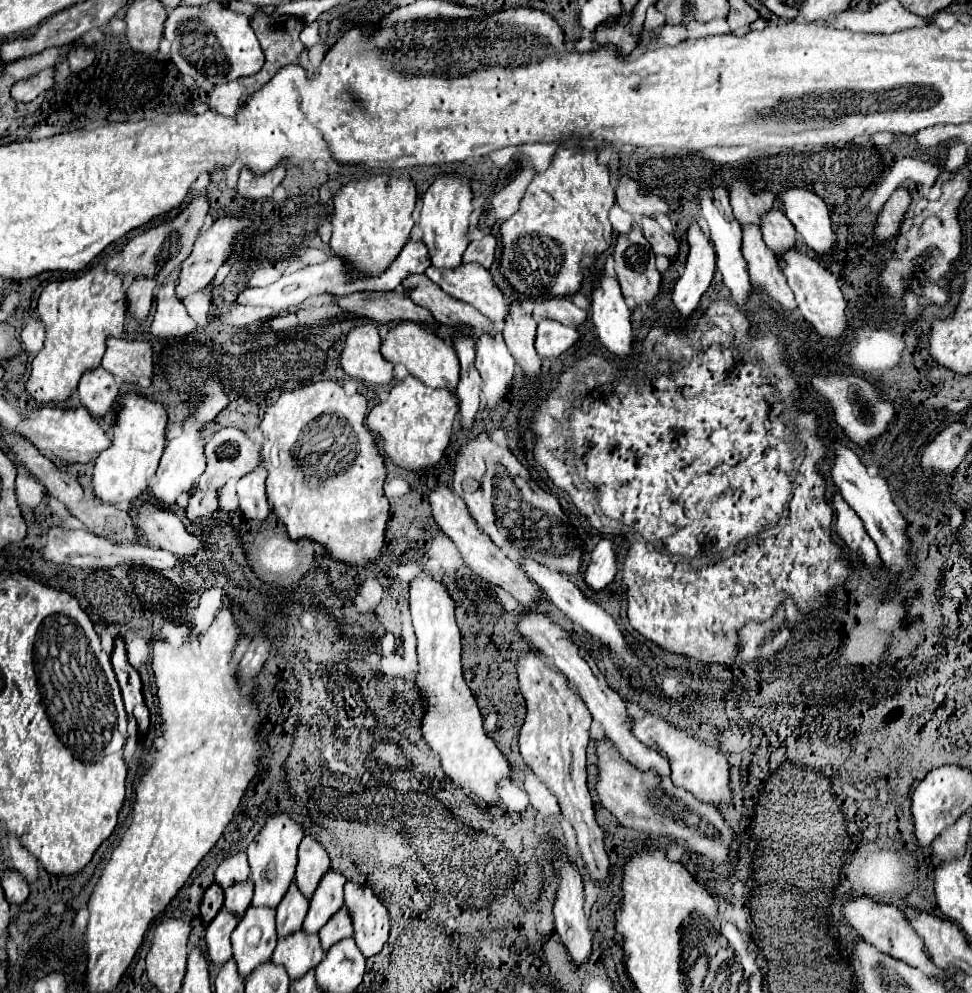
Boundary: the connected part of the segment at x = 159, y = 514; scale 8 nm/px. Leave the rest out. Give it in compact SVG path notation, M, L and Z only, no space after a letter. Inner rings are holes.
M148 503L136 511L134 517L136 527L140 533L160 549L172 551L180 559L192 557L204 549L200 537L186 531L184 523L170 511L160 509L154 503Z

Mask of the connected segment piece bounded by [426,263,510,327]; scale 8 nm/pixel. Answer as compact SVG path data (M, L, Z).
M462 263L456 269L434 269L428 267L426 269L426 277L430 281L434 281L436 285L440 285L442 291L446 291L448 295L452 295L454 299L460 299L464 303L470 303L472 307L476 307L482 315L486 315L490 321L494 321L498 327L502 327L510 315L510 301L502 295L502 291L494 285L492 275L478 263Z

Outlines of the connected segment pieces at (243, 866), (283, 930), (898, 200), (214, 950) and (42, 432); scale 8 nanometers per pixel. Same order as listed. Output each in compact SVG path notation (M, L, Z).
M236 853L220 863L220 867L216 869L216 883L222 889L228 889L230 885L246 881L248 875L250 875L250 867L248 867L246 853Z
M292 883L288 893L284 895L284 901L280 901L280 905L276 907L278 939L300 931L302 929L302 921L306 917L306 911L308 911L308 899L302 897L302 893L296 887L296 883Z
M898 187L890 197L888 201L884 203L876 223L874 223L874 231L872 231L872 239L876 245L880 245L880 241L888 241L892 239L896 233L898 233L898 227L900 227L900 221L906 213L910 205L910 189L906 187Z
M222 909L214 921L206 927L206 951L208 951L208 961L214 967L222 967L224 963L230 961L232 949L230 949L230 935L236 929L238 919L232 917L226 909Z
M40 407L32 417L22 419L16 431L30 439L40 451L50 451L58 459L68 463L90 463L104 449L108 449L108 445L112 445L112 437L102 431L102 427L88 415L84 407L74 411L62 411L58 407Z

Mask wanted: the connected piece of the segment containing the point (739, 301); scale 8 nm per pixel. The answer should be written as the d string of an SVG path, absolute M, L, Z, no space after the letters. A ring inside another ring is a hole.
M716 187L714 191L704 191L700 197L702 203L702 217L708 223L710 229L710 239L714 243L716 249L716 267L724 277L724 285L730 289L730 295L734 299L734 303L738 307L746 307L748 299L750 299L750 277L748 277L748 263L744 261L742 253L740 253L740 245L742 245L742 229L738 225L738 221L732 215L732 207L728 203L728 193L722 187Z

